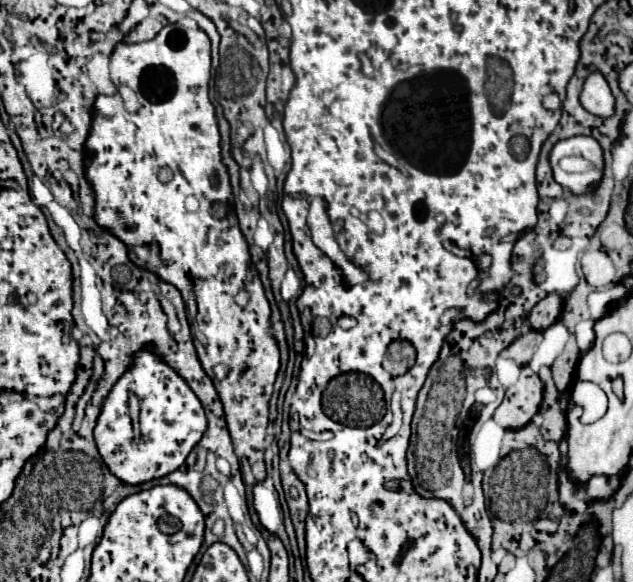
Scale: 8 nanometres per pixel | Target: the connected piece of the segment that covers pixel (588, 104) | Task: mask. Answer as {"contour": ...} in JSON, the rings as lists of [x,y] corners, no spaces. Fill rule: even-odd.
{"contour":[[[594,72],[586,78],[580,94],[580,104],[584,110],[596,114],[598,118],[610,118],[614,114],[614,96],[600,72]]]}

